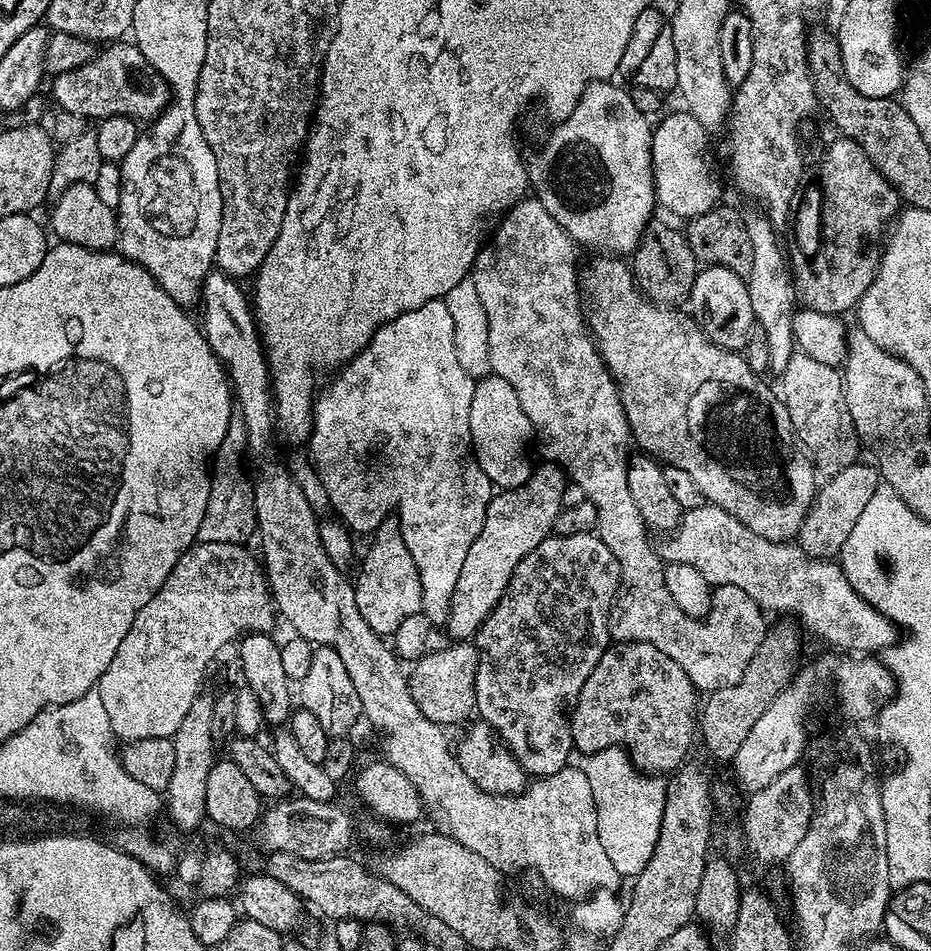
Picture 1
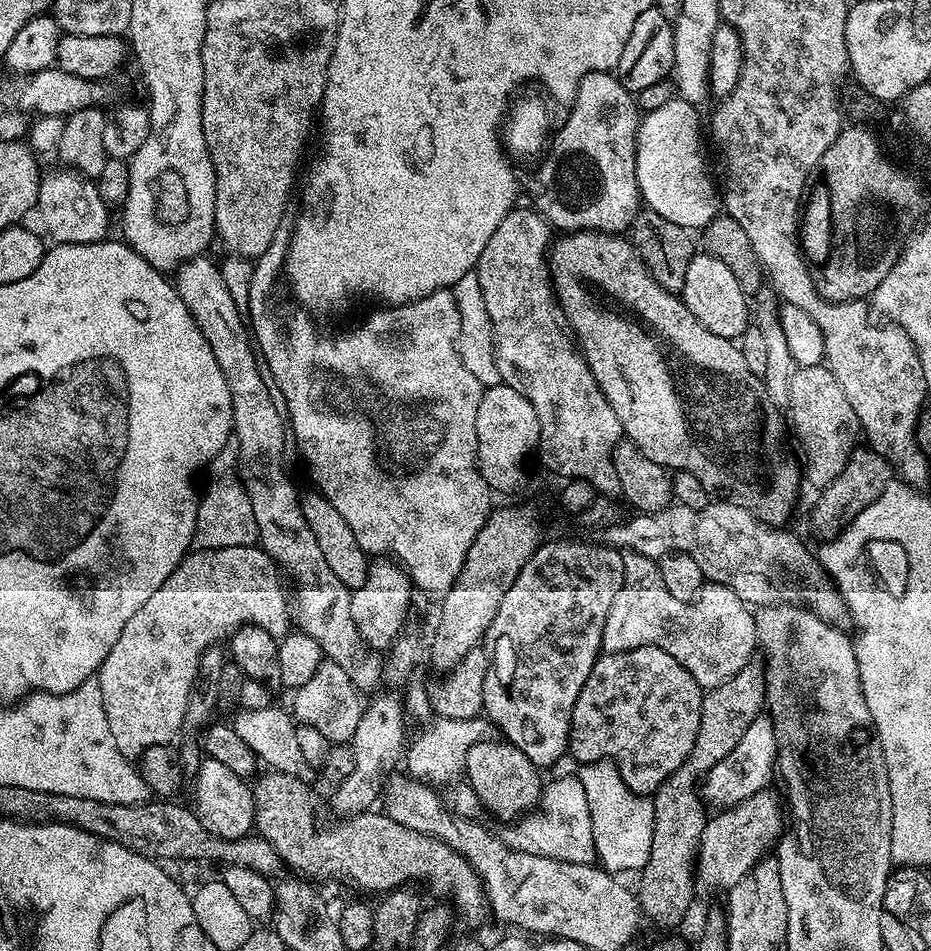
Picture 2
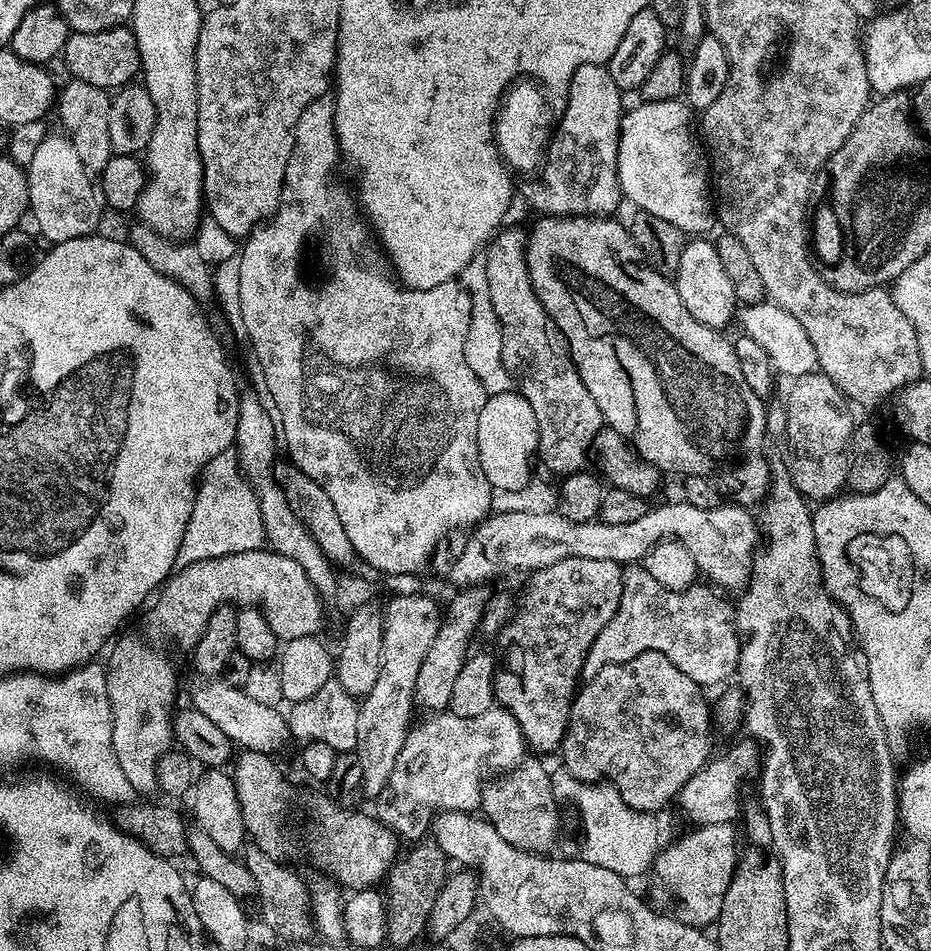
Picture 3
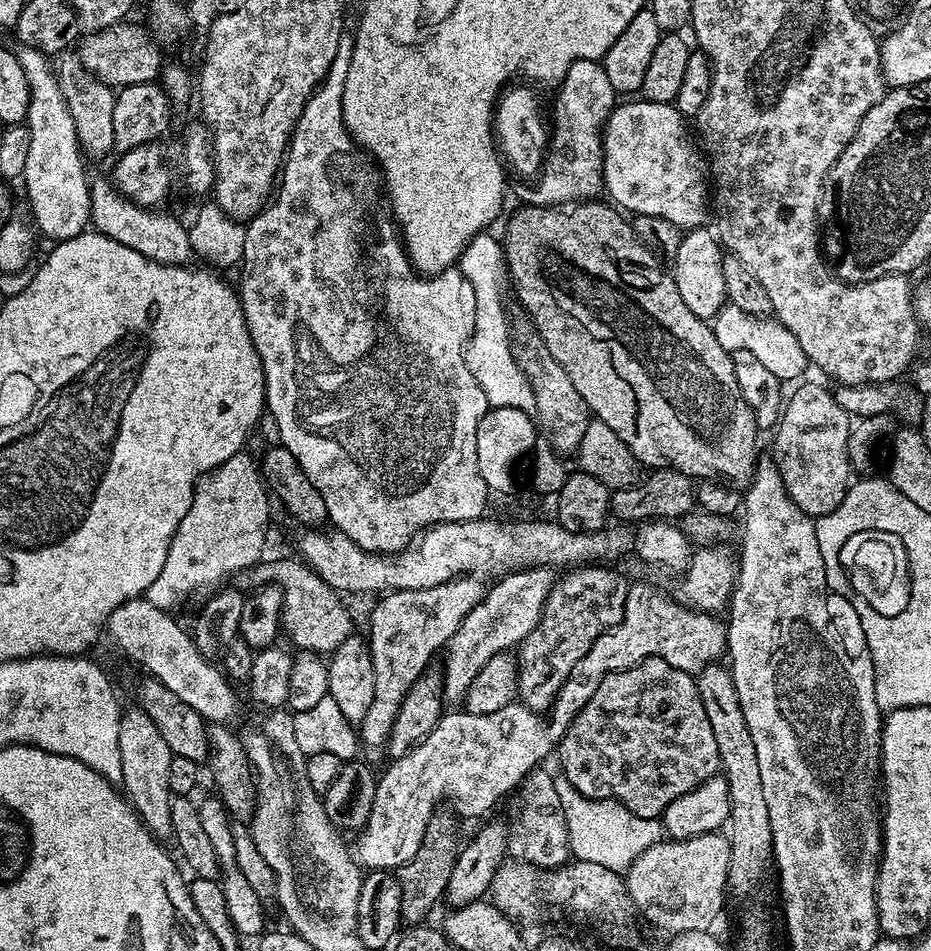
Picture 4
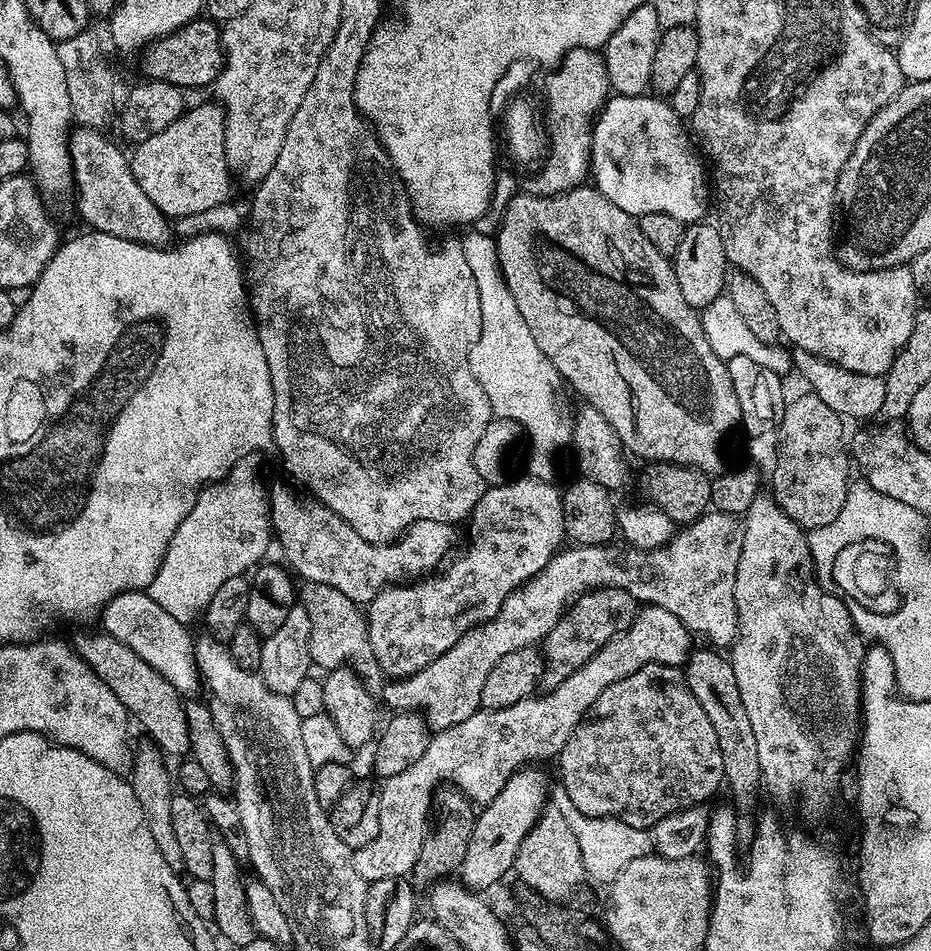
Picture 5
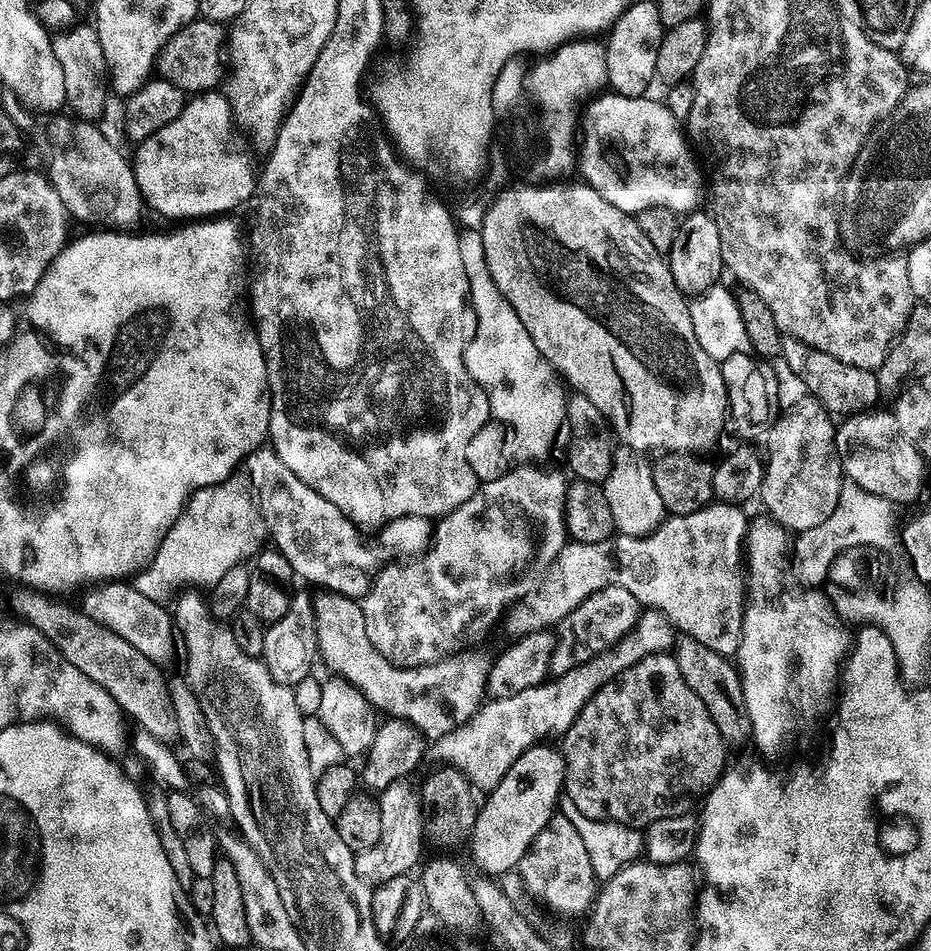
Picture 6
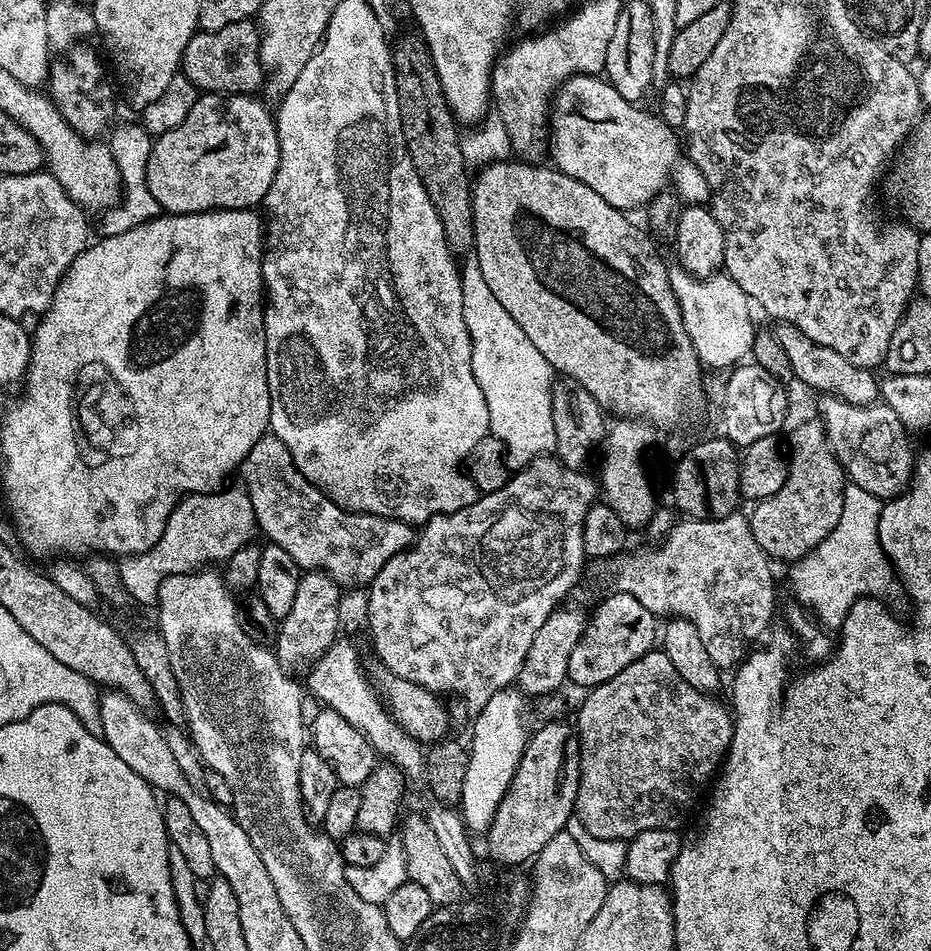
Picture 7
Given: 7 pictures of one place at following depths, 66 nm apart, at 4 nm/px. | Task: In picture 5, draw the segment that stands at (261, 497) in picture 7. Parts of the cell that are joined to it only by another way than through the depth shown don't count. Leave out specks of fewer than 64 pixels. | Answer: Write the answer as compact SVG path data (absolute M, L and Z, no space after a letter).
M276 484L270 488L270 515L272 517L272 531L278 544L280 540L280 548L284 551L285 556L283 559L290 565L291 571L297 577L299 577L298 575L305 576L303 579L313 584L334 586L334 590L342 590L342 594L346 594L346 598L353 600L357 606L371 604L372 599L389 582L397 579L396 572L431 573L453 551L453 549L451 550L452 543L456 540L455 534L452 533L454 528L451 523L419 520L412 524L403 538L387 544L371 544L363 540L349 524L342 522L342 518L338 518L338 514L334 514L323 504L312 502L312 505L307 508L284 484Z

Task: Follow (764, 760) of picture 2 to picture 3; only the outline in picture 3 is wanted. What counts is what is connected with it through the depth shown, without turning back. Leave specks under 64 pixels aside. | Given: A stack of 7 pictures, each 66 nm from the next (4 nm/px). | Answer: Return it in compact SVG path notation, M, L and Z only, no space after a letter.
M743 738L722 756L713 757L704 768L690 778L680 791L678 804L692 820L692 824L720 825L733 823L740 814L740 790L744 780L752 779L759 773L762 756L759 745L751 738Z

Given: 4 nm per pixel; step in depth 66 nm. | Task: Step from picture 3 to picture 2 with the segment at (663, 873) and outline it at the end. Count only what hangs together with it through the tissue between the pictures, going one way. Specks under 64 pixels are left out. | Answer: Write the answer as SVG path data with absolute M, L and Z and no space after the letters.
M765 790L754 794L753 797L746 798L741 804L734 807L727 807L719 811L718 816L714 815L707 821L707 824L700 838L700 847L697 850L695 861L695 891L727 893L729 888L738 886L746 874L759 860L765 859L773 851L774 845L779 841L786 828L786 820L780 817L781 801L771 796L771 791Z

